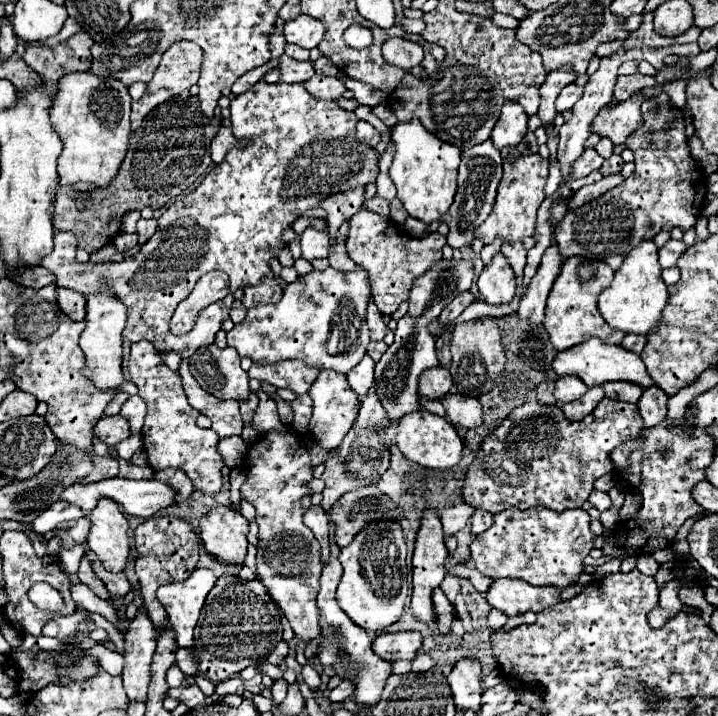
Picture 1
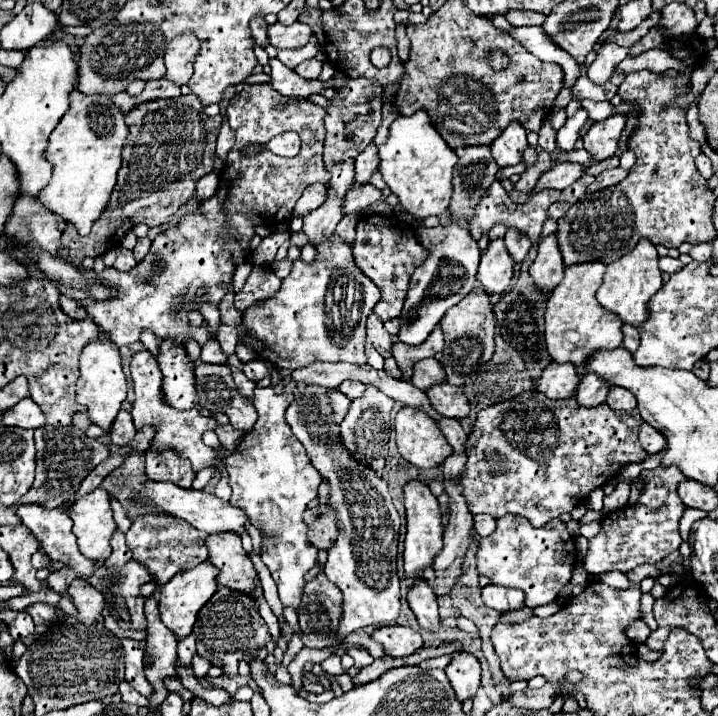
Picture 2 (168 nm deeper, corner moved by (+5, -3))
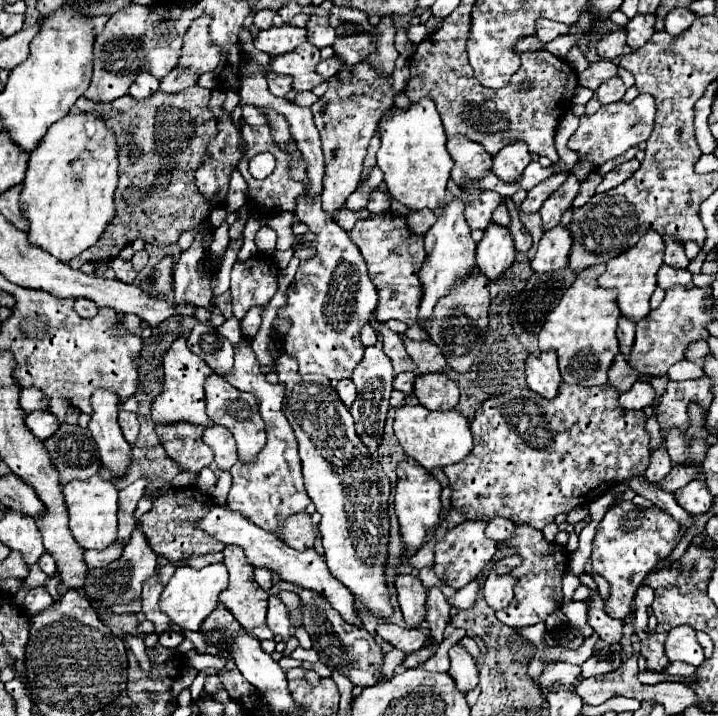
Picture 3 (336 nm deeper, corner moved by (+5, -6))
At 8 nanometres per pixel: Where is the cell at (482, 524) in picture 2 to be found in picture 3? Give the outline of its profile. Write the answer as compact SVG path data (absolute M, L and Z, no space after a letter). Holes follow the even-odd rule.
M496 517L496 519L492 519L492 521L488 521L488 527L486 527L486 535L490 537L490 539L494 539L496 543L504 543L506 539L510 539L510 535L514 533L514 523L510 523L510 519L500 519L500 517Z

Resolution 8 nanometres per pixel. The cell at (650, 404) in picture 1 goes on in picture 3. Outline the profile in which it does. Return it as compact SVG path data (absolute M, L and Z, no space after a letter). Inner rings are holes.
M660 447L660 449L652 451L650 465L646 469L646 479L652 481L652 483L660 483L670 471L672 471L672 467L670 467L670 455L666 455L666 449Z

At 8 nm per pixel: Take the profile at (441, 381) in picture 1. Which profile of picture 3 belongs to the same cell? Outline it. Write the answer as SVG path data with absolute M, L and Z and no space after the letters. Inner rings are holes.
M404 337L404 347L412 361L418 365L420 373L442 373L446 367L446 359L442 351L438 351L438 345L430 343L430 339L414 341L410 337Z

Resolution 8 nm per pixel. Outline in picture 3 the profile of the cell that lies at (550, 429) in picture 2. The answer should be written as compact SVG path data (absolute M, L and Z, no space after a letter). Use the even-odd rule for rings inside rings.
M562 385L558 389L558 395L554 399L546 399L530 389L510 389L504 395L496 395L496 397L488 397L478 409L476 409L476 417L472 421L472 437L474 437L474 449L470 451L470 455L466 455L466 459L462 459L462 463L454 463L450 467L444 467L444 473L450 479L450 487L452 487L452 505L462 509L466 513L466 519L480 519L480 521L490 521L494 517L506 517L510 521L514 521L516 525L532 525L534 529L544 529L544 525L552 523L556 519L558 513L568 513L578 505L588 505L592 503L596 497L600 497L602 493L606 493L610 487L628 481L630 477L644 473L650 461L650 449L648 449L648 441L650 435L646 431L646 417L642 411L628 411L624 407L620 407L618 403L618 389L610 387L610 385L602 385L602 387L576 387L576 385Z

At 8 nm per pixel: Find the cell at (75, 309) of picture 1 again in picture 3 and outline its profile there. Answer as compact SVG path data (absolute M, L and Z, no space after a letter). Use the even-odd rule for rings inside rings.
M80 297L80 299L76 301L74 309L76 309L76 313L78 313L80 317L84 317L84 319L90 319L90 317L94 317L94 315L98 313L98 305L96 305L92 299L86 299L86 297Z

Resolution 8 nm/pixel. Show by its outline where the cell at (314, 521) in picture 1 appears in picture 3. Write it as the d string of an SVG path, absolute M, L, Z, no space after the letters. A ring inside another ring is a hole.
M300 591L298 597L302 599L302 605L304 605L304 629L312 637L312 649L318 653L320 661L324 665L328 665L328 669L340 671L354 685L358 685L362 689L372 687L374 683L380 683L384 653L376 645L374 637L366 629L348 625L322 595L318 595L314 591Z

